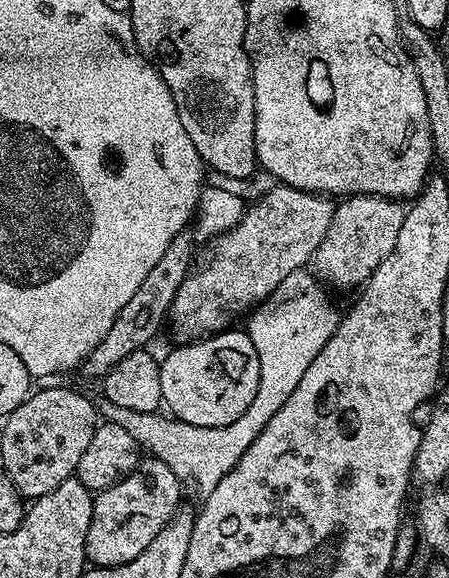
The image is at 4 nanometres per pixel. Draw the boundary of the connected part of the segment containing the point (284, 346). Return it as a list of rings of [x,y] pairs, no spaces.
[[[309,269],[297,270],[292,272],[292,276],[284,276],[284,280],[280,280],[276,292],[271,294],[265,302],[254,307],[249,315],[250,323],[245,323],[244,329],[250,335],[252,344],[256,348],[256,356],[260,356],[260,388],[256,388],[256,400],[252,400],[252,404],[248,404],[248,412],[244,412],[244,416],[240,416],[240,420],[227,426],[215,426],[209,432],[203,433],[200,438],[205,443],[217,443],[218,446],[222,446],[222,454],[226,454],[226,458],[240,460],[240,456],[246,451],[248,444],[252,444],[252,440],[256,440],[256,436],[260,436],[260,432],[266,427],[268,420],[272,420],[272,416],[276,416],[276,412],[280,412],[284,400],[288,400],[288,396],[292,396],[292,392],[296,392],[296,384],[300,384],[300,376],[304,376],[304,372],[308,372],[308,364],[312,364],[312,360],[316,360],[316,356],[320,356],[320,348],[324,348],[324,344],[328,344],[328,340],[336,332],[340,321],[339,311],[334,311],[333,304],[326,300],[321,288],[323,289]]]

